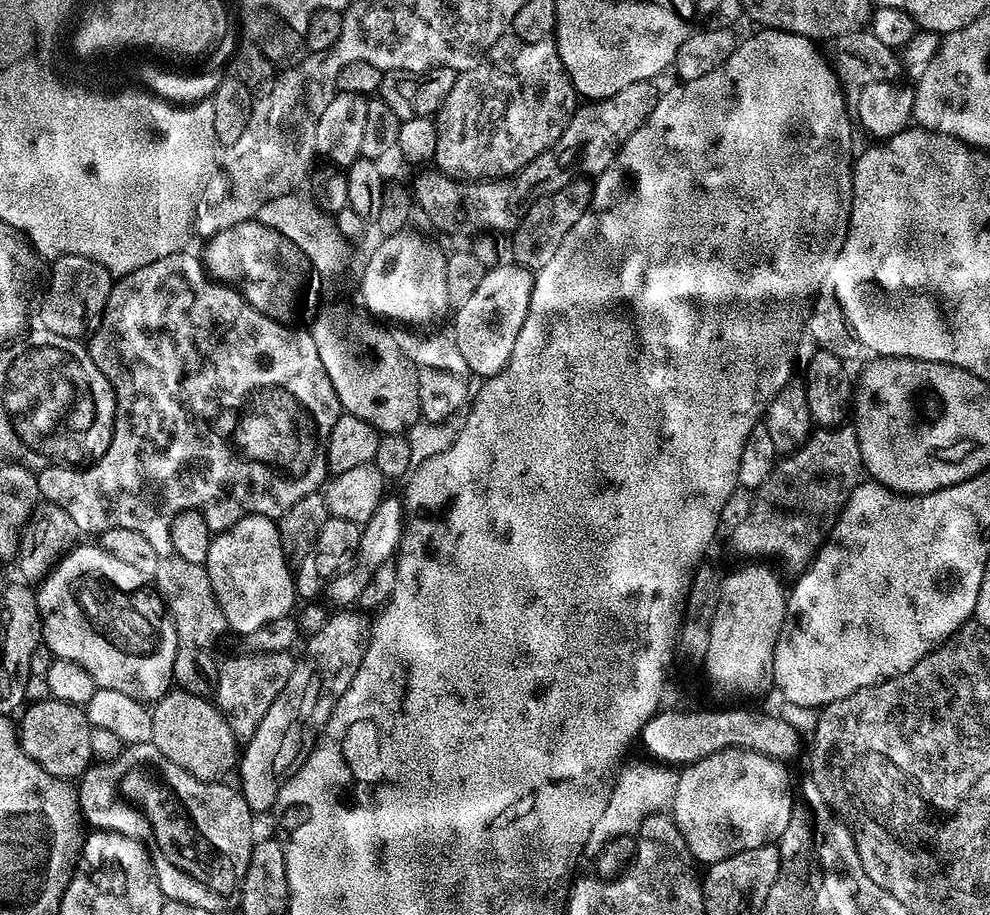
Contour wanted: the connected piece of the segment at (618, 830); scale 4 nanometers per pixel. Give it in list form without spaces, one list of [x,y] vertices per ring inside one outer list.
[[[638,762],[630,765],[629,768],[623,767],[619,771],[612,787],[610,802],[606,804],[601,818],[594,822],[594,827],[584,847],[584,856],[587,859],[595,859],[598,851],[602,850],[602,846],[611,837],[635,835],[645,818],[656,812],[665,811],[671,805],[674,790],[677,789],[679,773],[671,767],[652,764]]]

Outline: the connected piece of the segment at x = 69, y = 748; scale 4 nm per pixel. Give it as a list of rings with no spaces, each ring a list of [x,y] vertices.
[[[51,698],[43,699],[37,704],[29,703],[19,713],[19,716],[21,715],[20,720],[18,719],[20,746],[31,760],[42,766],[42,770],[46,770],[46,774],[57,776],[59,780],[75,781],[83,776],[84,771],[94,760],[90,740],[92,723],[79,704]]]

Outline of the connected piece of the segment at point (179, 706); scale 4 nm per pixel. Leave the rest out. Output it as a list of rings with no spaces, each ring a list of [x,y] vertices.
[[[170,690],[152,708],[152,744],[186,774],[199,780],[219,781],[238,764],[238,741],[226,718],[207,696]]]

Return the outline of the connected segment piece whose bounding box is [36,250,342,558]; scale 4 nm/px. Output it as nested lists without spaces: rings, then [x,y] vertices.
[[[181,250],[166,258],[158,258],[158,262],[144,266],[142,270],[119,277],[112,285],[100,323],[87,341],[86,347],[94,366],[106,374],[116,399],[112,441],[106,454],[84,467],[44,466],[44,469],[36,472],[41,501],[62,506],[66,514],[74,518],[74,526],[78,526],[82,534],[99,534],[114,530],[114,526],[138,530],[138,534],[143,534],[162,558],[173,555],[170,528],[176,516],[186,511],[198,512],[206,520],[206,526],[211,532],[219,534],[233,528],[247,516],[279,518],[283,512],[290,510],[290,506],[294,506],[294,502],[298,502],[298,498],[306,498],[306,494],[317,491],[329,475],[326,444],[330,430],[334,430],[334,422],[338,422],[342,414],[338,394],[326,374],[326,366],[322,366],[322,358],[318,358],[311,331],[304,329],[303,332],[296,328],[300,326],[280,324],[262,315],[250,304],[239,287],[213,278],[197,257],[195,260],[186,253]]]

